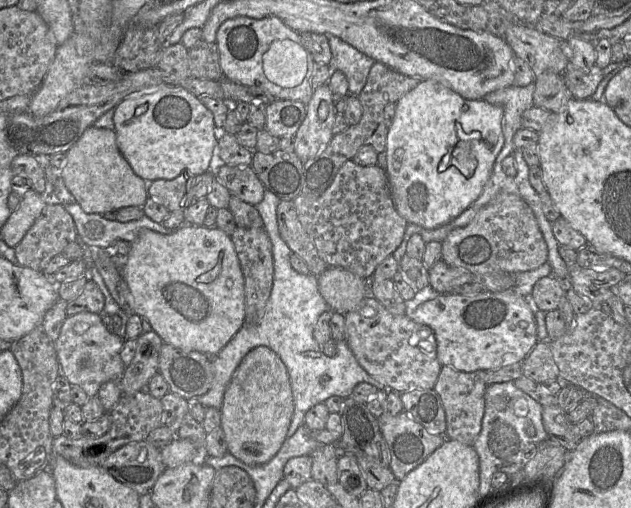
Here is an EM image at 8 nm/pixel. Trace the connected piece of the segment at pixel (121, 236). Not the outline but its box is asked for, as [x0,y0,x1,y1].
[62,203,176,251]

